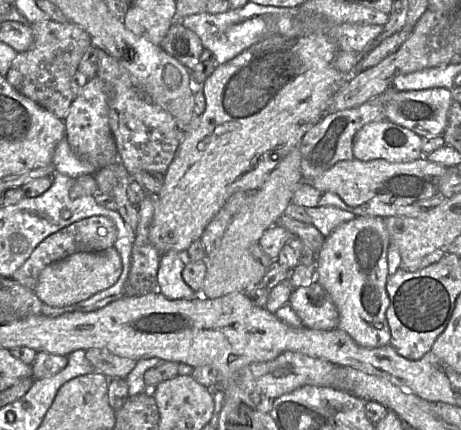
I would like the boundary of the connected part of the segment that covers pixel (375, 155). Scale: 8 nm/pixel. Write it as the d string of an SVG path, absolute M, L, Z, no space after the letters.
M375 121L354 136L353 155L360 161L410 162L423 156L422 138L392 121Z

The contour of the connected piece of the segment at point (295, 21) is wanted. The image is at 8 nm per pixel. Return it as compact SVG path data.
M250 1L240 9L229 9L220 14L203 12L186 16L182 24L199 36L203 47L212 52L218 64L230 61L265 37L273 35L288 38L300 37L298 7L266 6Z

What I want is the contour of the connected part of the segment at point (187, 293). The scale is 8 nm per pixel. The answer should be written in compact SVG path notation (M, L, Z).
M169 251L160 255L157 273L158 291L166 298L190 300L198 295L183 280L182 271L185 264L185 256L180 252Z

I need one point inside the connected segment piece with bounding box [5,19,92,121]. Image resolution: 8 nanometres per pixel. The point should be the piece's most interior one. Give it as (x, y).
(43, 73)

